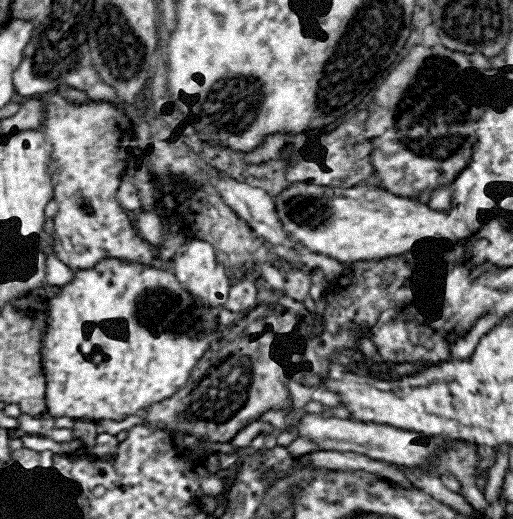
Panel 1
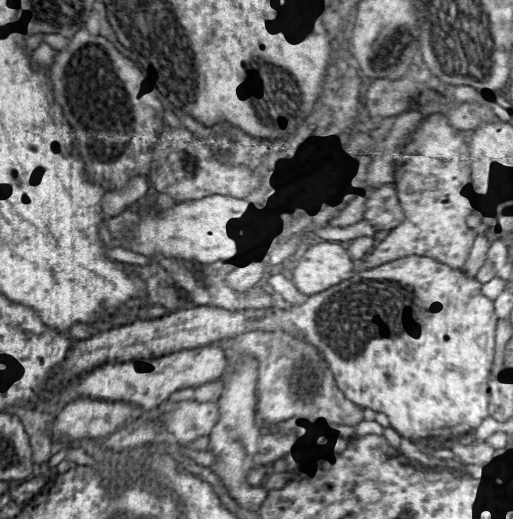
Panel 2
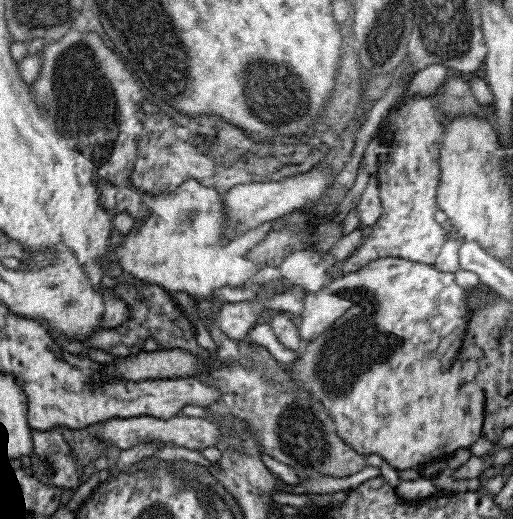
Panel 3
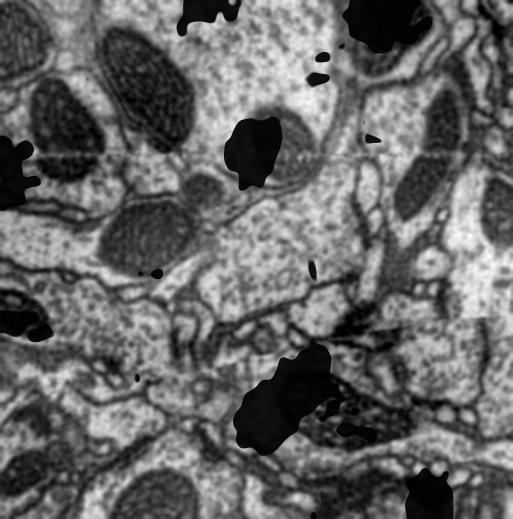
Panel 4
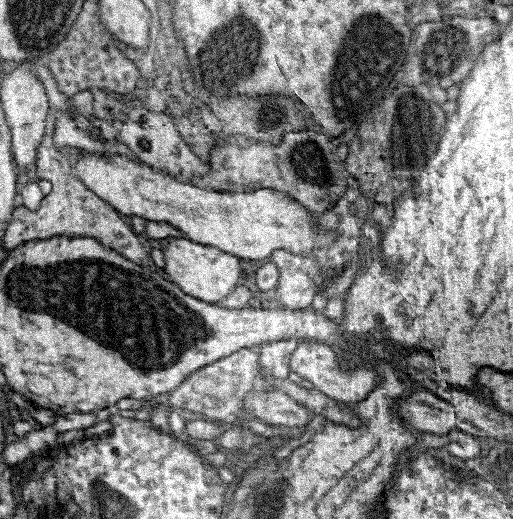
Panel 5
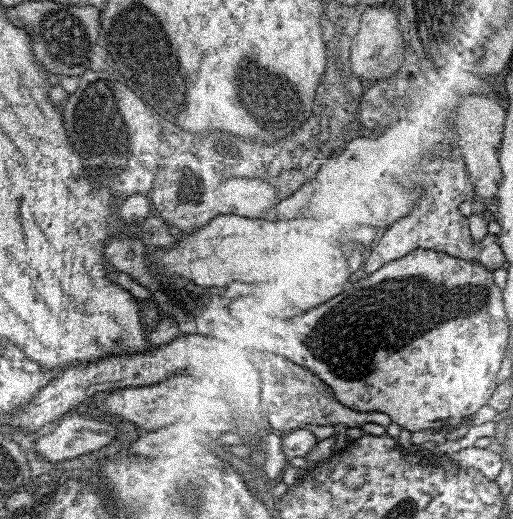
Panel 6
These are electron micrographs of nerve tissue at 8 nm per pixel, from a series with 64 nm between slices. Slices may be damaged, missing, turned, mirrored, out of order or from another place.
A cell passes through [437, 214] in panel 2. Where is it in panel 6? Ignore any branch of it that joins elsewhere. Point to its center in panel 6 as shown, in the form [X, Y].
[435, 224]

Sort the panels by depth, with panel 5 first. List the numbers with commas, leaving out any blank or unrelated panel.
5, 6, 2, 3, 1, 4

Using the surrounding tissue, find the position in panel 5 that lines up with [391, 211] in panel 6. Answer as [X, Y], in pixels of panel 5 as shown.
[116, 195]

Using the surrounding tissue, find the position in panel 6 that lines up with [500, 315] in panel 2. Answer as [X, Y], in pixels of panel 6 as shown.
[512, 309]

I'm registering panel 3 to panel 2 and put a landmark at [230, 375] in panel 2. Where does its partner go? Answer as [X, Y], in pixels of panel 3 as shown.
[231, 410]

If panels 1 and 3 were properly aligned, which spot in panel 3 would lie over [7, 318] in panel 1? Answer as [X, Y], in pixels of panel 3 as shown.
[498, 297]

